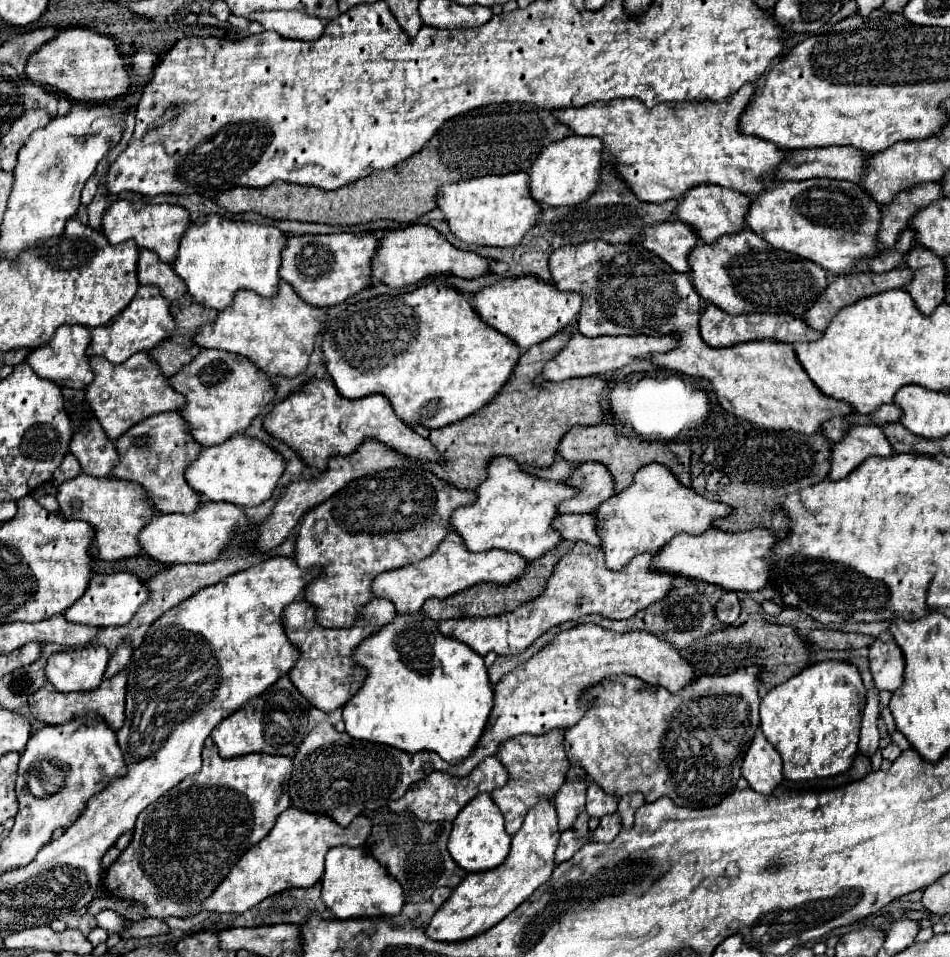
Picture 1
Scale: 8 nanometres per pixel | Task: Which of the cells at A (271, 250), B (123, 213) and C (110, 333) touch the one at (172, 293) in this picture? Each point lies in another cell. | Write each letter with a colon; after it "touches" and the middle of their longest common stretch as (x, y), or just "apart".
A: touches (180, 278)
B: touches (156, 254)
C: touches (159, 290)

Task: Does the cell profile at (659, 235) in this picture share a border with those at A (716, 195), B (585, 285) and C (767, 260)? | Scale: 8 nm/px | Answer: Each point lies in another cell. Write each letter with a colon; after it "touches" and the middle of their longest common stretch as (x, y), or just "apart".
A: touches (689, 226)
B: touches (662, 259)
C: touches (688, 255)

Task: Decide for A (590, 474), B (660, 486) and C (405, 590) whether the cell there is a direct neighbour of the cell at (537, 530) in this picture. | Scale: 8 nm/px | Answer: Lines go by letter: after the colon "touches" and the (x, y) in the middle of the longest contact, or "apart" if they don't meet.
A: touches (567, 498)
B: apart
C: touches (487, 550)

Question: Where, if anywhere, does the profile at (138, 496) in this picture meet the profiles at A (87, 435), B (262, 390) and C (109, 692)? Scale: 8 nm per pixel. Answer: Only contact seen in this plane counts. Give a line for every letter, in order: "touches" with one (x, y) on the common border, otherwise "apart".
A: touches (95, 476)
B: apart
C: apart

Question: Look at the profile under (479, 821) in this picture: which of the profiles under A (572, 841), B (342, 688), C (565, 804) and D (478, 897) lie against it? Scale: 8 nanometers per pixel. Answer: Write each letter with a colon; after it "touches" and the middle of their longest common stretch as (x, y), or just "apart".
A: apart
B: apart
C: apart
D: touches (499, 864)

